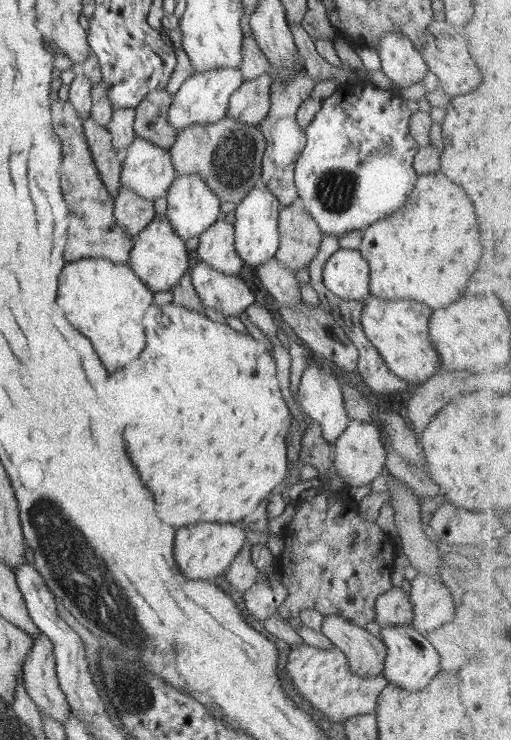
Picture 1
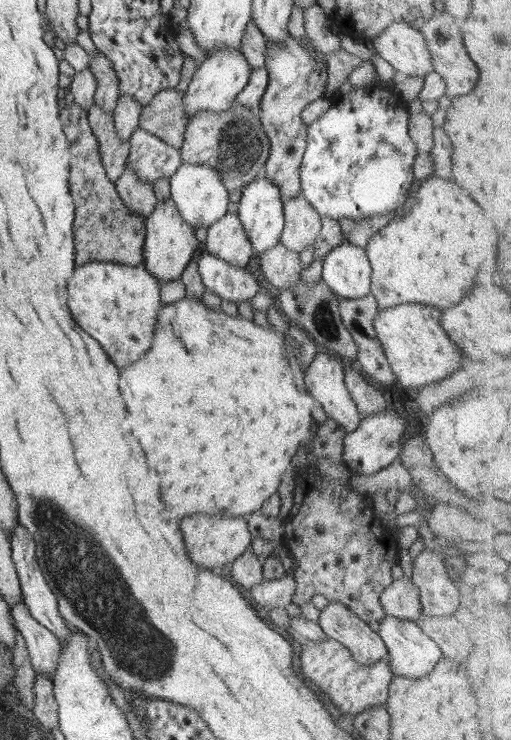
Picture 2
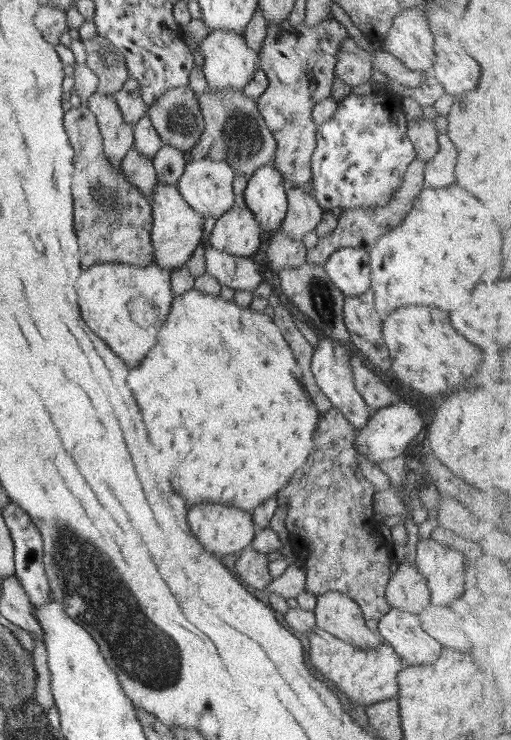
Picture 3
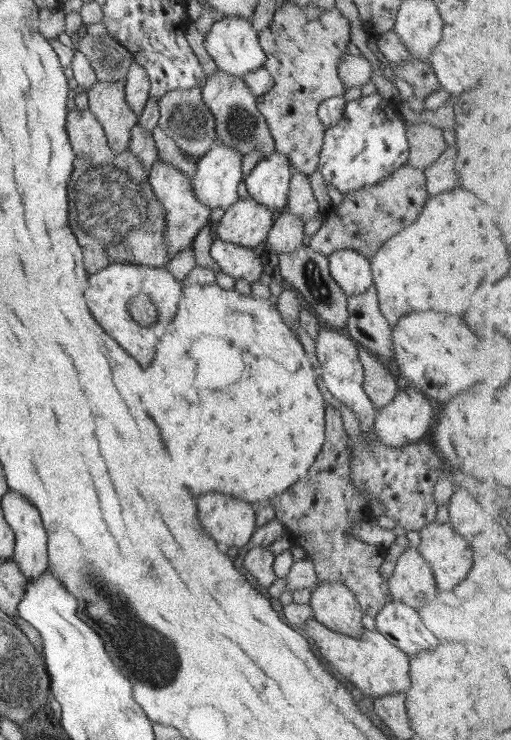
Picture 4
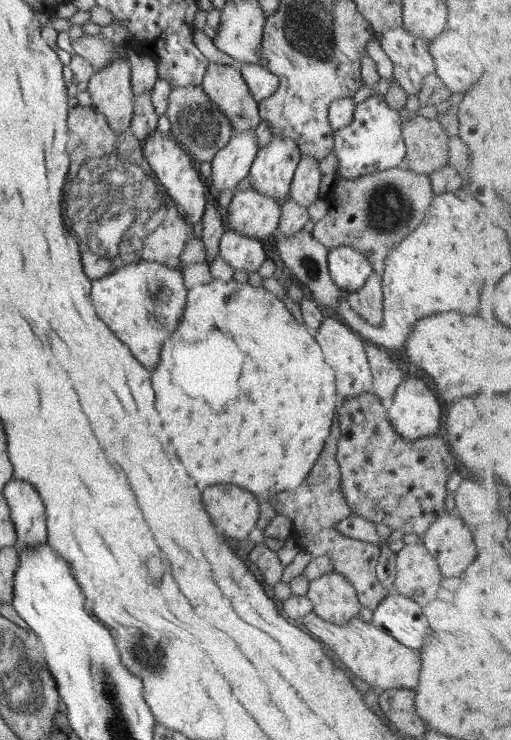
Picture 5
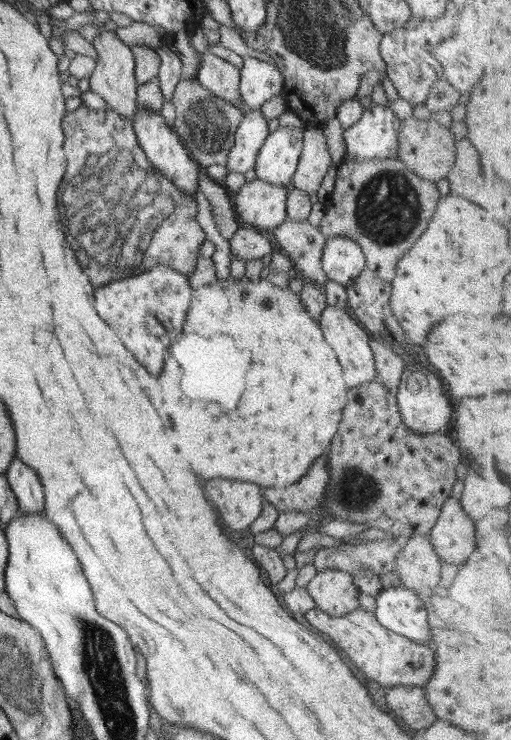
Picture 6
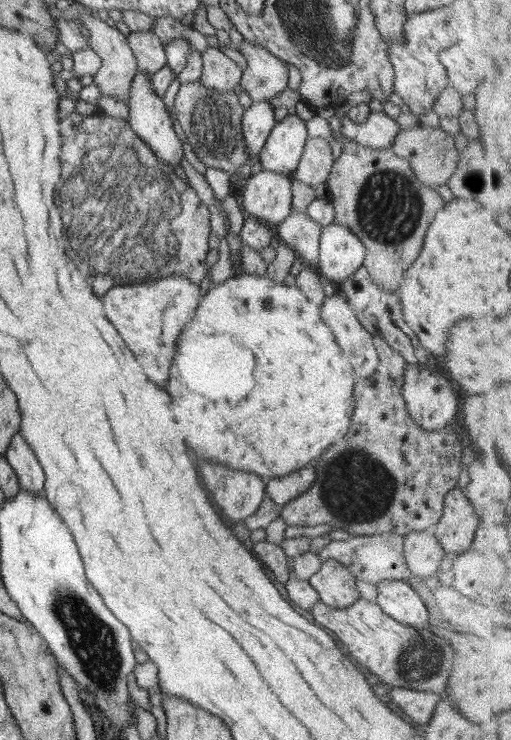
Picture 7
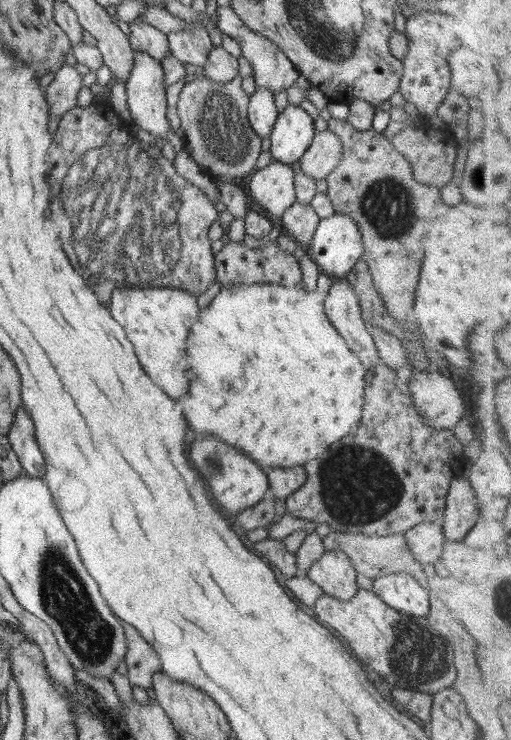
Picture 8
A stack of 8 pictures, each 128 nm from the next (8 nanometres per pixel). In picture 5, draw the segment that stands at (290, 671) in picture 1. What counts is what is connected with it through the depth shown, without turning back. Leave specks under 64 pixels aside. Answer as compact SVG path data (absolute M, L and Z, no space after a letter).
M310 612L300 620L312 632L314 638L334 653L354 676L358 676L370 686L383 692L388 689L415 689L421 675L420 651L410 650L393 636L366 622L360 616L352 618L348 624L336 625L322 620Z

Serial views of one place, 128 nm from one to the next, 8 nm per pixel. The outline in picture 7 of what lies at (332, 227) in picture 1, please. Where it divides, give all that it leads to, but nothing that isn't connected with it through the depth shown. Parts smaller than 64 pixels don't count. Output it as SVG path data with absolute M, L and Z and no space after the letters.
M372 112L364 123L351 122L347 115L341 116L341 120L341 134L366 148L391 148L395 137L400 132L396 120L384 112Z

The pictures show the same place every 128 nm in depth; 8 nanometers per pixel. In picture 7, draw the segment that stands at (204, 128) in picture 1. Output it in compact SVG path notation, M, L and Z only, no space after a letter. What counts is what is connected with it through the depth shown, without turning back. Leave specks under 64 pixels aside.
M209 46L201 55L203 70L198 80L200 84L216 91L238 91L243 68L240 68L219 48Z

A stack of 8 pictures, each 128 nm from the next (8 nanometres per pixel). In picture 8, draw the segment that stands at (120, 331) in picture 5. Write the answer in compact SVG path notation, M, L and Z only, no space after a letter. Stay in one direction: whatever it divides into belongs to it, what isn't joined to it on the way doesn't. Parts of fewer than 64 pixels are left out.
M180 288L118 289L112 292L110 308L114 320L117 320L128 334L148 376L170 398L180 398L188 390L188 380L184 376L186 370L182 362L188 360L187 336L200 311L196 300L197 297L191 292L182 292Z

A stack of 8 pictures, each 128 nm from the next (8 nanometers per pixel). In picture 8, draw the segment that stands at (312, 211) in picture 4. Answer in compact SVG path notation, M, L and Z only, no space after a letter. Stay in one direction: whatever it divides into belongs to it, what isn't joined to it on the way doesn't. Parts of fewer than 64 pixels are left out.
M329 129L315 134L312 145L301 156L295 168L312 180L327 179L339 163L342 154L340 138Z

